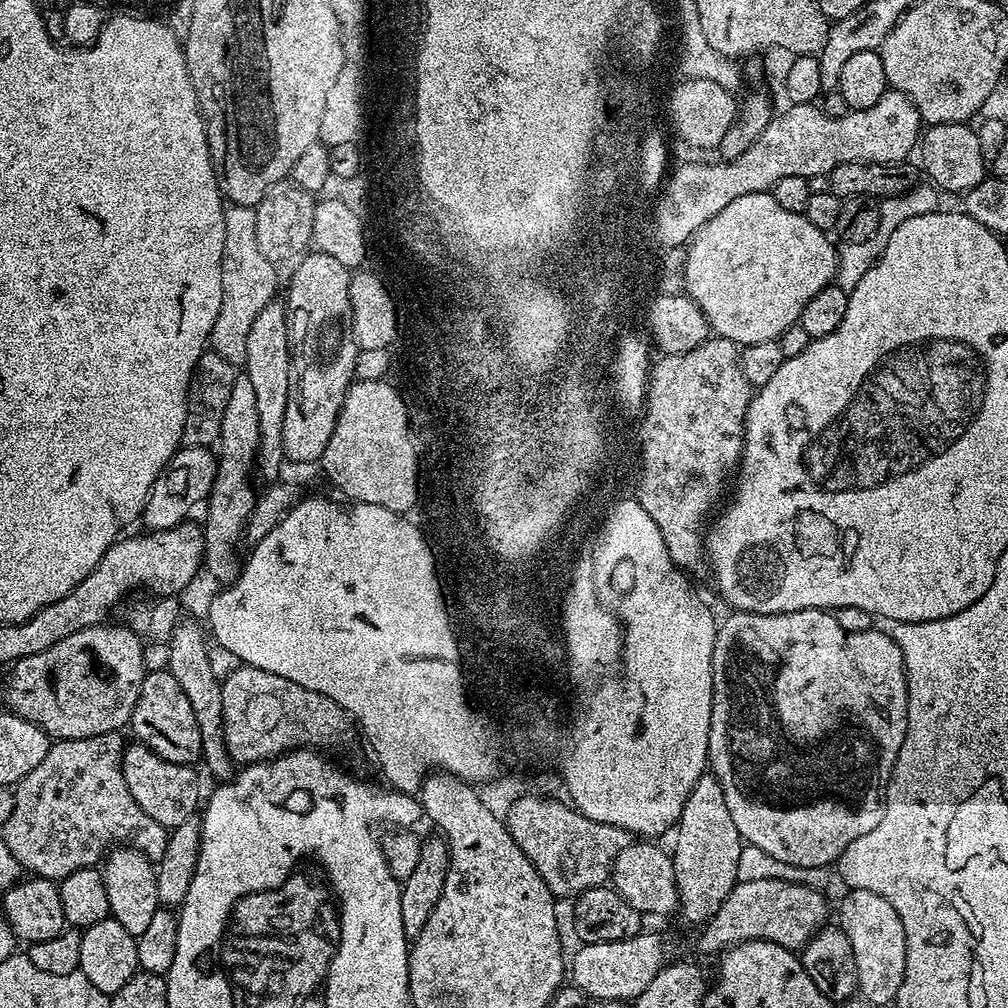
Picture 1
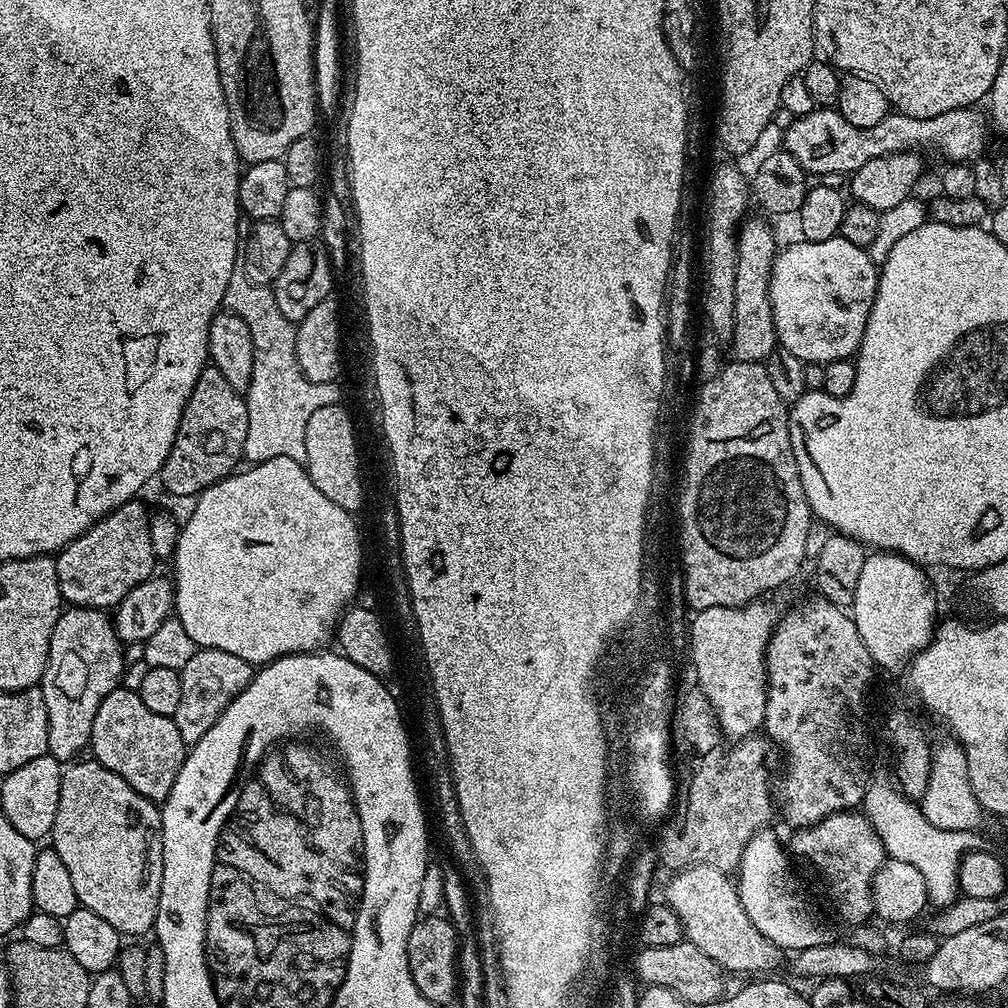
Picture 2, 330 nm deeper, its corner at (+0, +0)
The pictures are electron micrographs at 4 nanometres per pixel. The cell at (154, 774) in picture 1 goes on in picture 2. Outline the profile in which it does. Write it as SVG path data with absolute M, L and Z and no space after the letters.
M121 686L102 698L102 706L94 714L90 752L106 770L114 770L118 778L130 782L138 794L163 802L178 778L178 770L182 770L186 745L173 717L154 714L142 702L139 692Z

